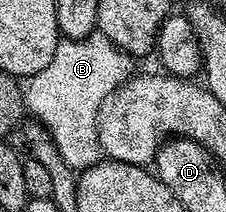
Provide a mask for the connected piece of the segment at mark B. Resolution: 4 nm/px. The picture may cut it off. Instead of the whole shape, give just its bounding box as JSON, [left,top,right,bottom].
[26,30,136,170]

